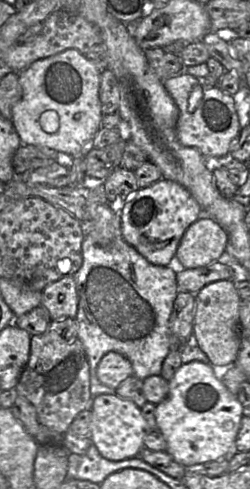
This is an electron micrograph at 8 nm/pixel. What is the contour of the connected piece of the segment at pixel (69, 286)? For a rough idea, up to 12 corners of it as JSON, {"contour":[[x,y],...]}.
{"contour":[[73,276],[48,284],[41,306],[52,320],[75,319],[78,294]]}

